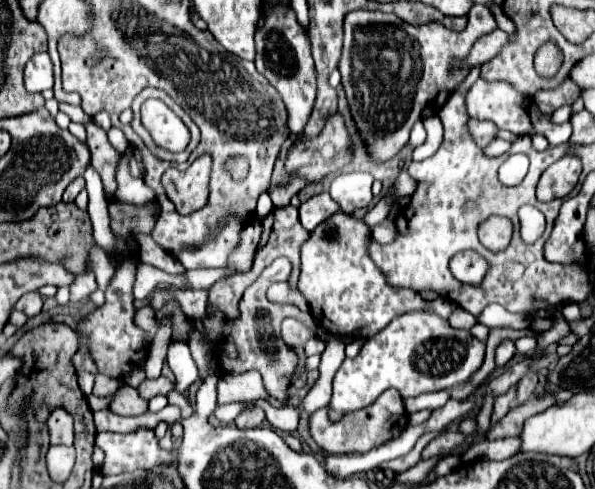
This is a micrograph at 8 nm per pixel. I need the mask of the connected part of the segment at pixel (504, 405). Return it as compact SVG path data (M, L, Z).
M518 384L514 385L505 394L496 398L493 405L490 428L508 413L509 409L511 409L511 400L516 400L516 406L518 405L516 396L517 386Z

